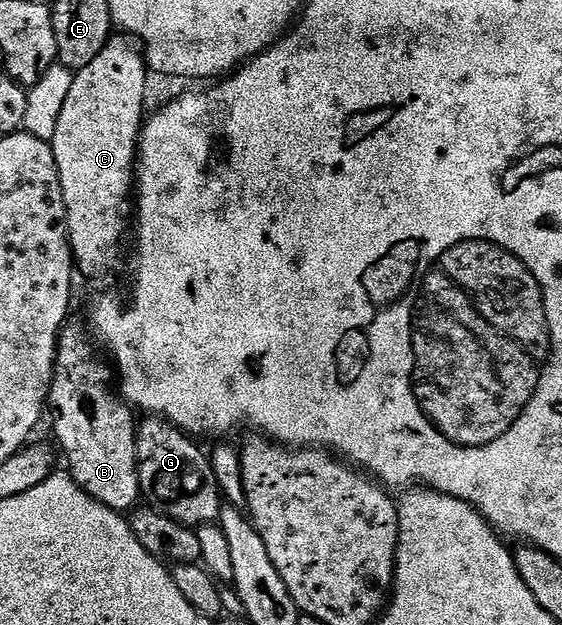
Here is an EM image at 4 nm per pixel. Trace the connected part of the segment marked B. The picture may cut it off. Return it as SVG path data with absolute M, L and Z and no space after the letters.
M67 323L58 335L58 354L54 360L54 378L50 380L49 412L54 412L54 437L66 456L65 468L74 482L92 499L104 503L113 513L125 514L139 504L142 497L138 456L136 455L136 413L110 386L112 369L98 358L99 350L85 328Z

